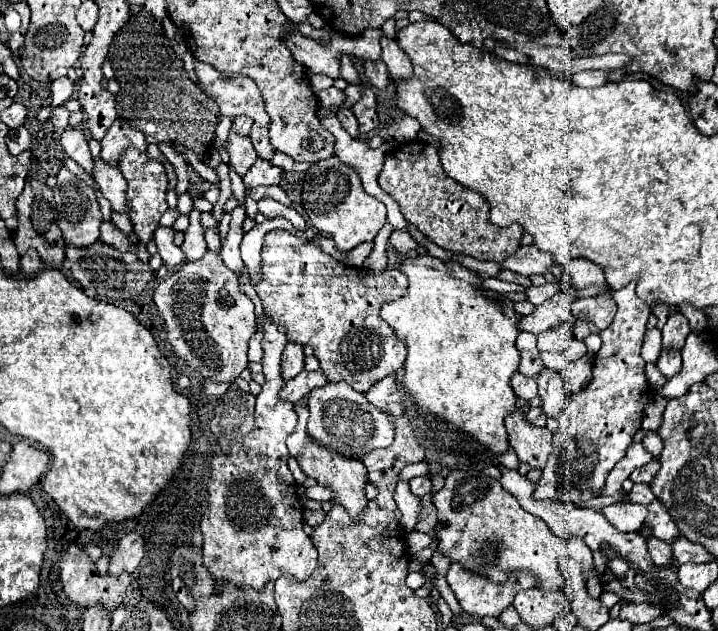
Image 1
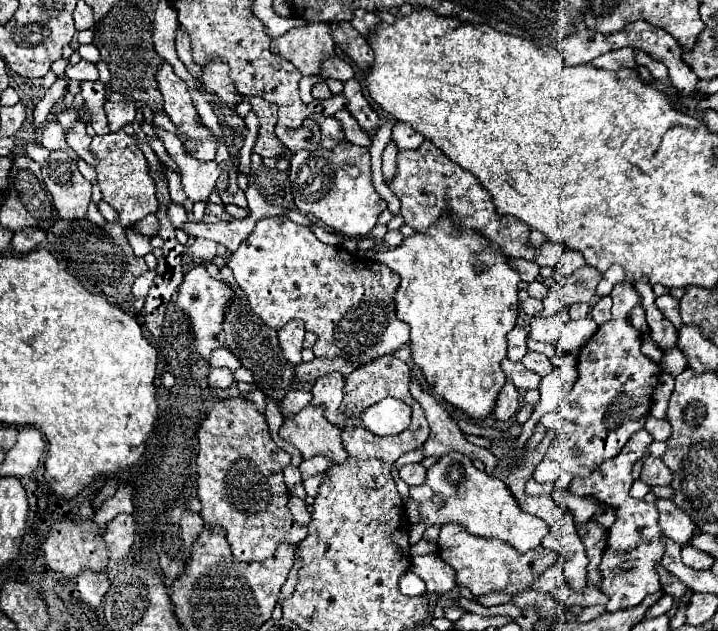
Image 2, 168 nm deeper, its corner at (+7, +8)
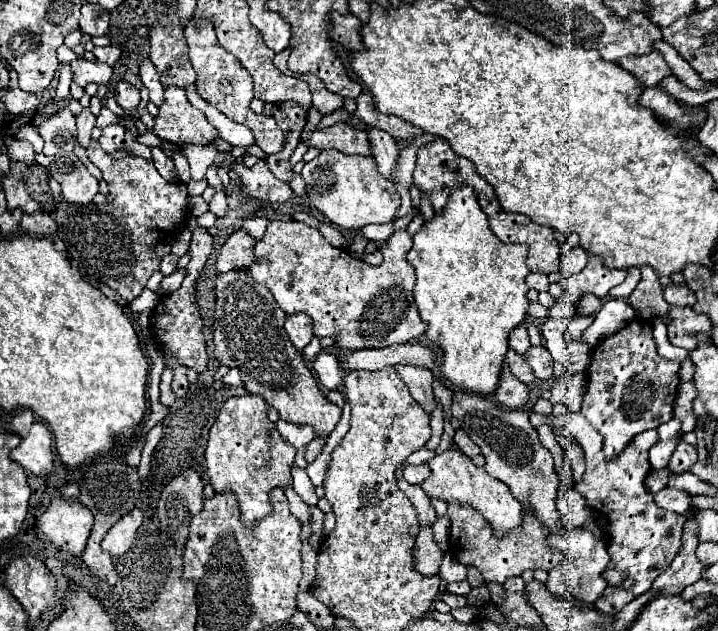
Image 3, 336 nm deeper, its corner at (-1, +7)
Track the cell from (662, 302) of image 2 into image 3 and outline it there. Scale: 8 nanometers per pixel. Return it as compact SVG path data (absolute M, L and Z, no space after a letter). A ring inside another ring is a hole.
M668 284L664 286L664 300L670 306L689 306L696 303L696 296L686 284Z

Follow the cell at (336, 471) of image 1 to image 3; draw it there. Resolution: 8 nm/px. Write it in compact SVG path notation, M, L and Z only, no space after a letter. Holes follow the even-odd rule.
M232 270L226 274L218 274L214 290L216 290L216 306L214 306L214 314L212 314L212 318L214 318L214 358L222 366L238 368L244 388L250 394L260 394L268 402L268 406L272 406L280 412L282 420L294 422L298 426L302 426L302 424L312 426L318 436L330 434L336 428L336 424L342 416L342 410L336 404L326 400L326 396L318 388L314 376L306 368L302 352L298 352L292 346L292 342L288 340L288 334L284 332L286 314L282 312L282 308L278 308L278 302L274 300L272 292L266 290L264 284L258 284L246 270Z

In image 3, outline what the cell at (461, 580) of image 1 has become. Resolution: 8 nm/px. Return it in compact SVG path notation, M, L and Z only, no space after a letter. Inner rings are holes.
M448 504L450 554L466 566L468 564L476 566L482 572L484 582L504 584L506 578L520 576L528 568L532 568L532 570L536 570L536 568L552 570L554 566L558 566L562 562L562 552L548 546L546 528L542 528L542 524L538 524L538 520L534 520L534 514L530 512L530 508L524 506L522 512L524 512L522 524L518 528L514 528L514 532L506 534L504 538L496 538L492 534L492 528L486 524L486 520L482 520L480 512L474 512L468 504L464 504L464 506Z

